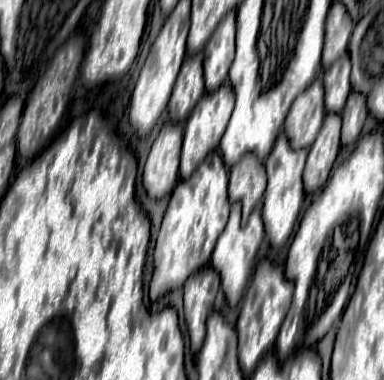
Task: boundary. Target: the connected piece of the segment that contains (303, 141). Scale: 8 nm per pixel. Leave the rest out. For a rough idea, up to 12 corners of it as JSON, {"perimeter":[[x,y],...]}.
{"perimeter":[[320,79],[296,97],[284,121],[294,149],[308,149],[322,127]]}

